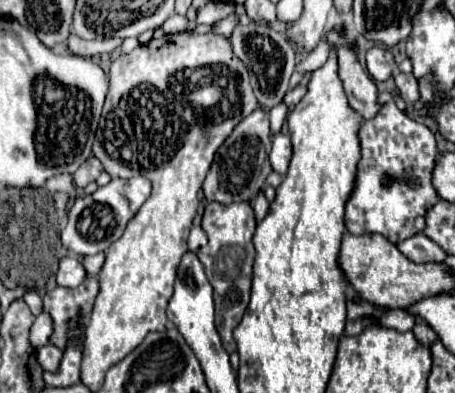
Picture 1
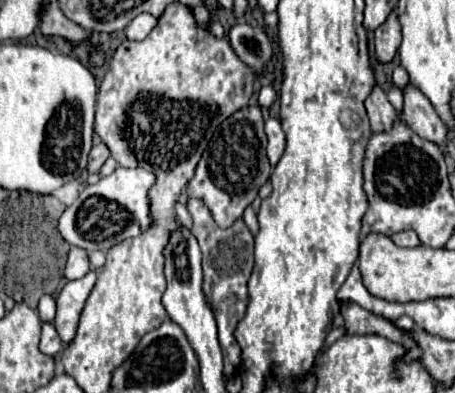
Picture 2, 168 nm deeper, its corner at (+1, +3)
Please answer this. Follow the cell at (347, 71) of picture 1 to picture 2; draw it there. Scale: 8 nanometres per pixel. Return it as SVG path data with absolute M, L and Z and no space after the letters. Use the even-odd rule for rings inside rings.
M377 85L369 93L369 97L365 101L365 109L367 109L367 115L369 115L373 131L389 131L393 121L395 121L395 117L397 117L395 109L387 101L387 95Z

